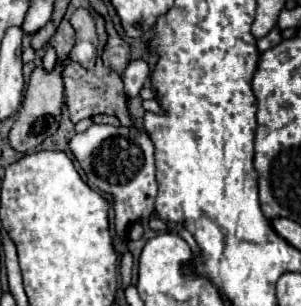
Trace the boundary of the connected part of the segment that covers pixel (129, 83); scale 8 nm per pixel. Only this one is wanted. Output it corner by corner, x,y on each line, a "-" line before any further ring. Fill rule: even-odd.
142,60
130,62
122,80
124,80
124,96
126,100
132,100
134,96
138,96
138,92
142,90
144,80
148,78
148,64

